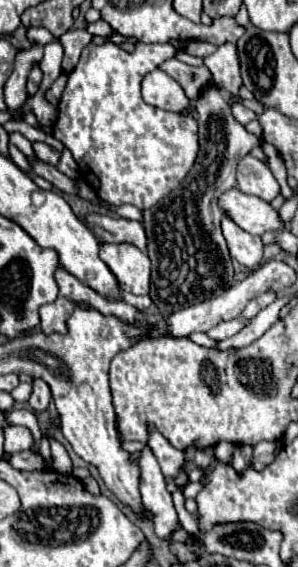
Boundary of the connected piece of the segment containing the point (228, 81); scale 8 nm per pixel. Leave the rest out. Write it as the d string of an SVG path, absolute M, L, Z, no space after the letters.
M234 43L220 45L216 53L204 59L204 65L210 69L218 89L238 95L238 89L242 87L242 79L240 79L240 65Z

